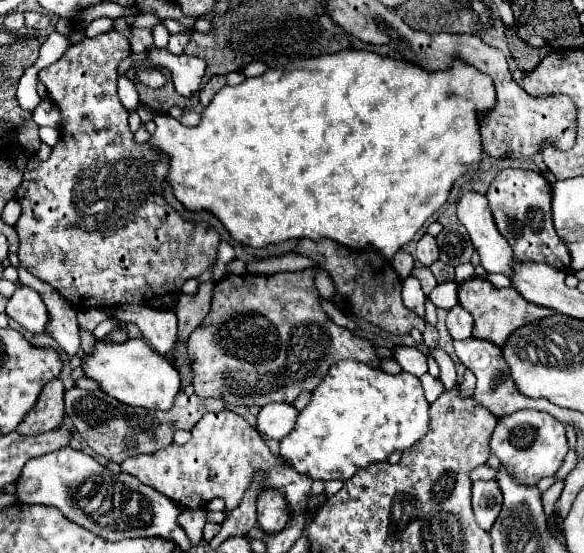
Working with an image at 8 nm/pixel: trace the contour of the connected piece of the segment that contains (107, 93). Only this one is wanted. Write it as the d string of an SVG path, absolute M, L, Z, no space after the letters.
M108 31L96 37L84 37L82 41L74 43L64 57L60 57L54 65L44 67L38 73L38 79L46 85L48 97L50 101L56 103L56 107L60 109L64 123L62 123L62 139L60 143L52 149L52 155L48 161L40 161L38 157L32 157L28 161L28 167L24 169L24 177L16 189L16 201L22 205L22 217L16 225L18 237L20 237L20 249L18 249L18 257L20 257L20 265L30 271L34 277L38 277L44 283L50 283L74 309L90 309L90 307L116 307L122 303L148 303L152 297L158 295L170 295L170 293L178 293L182 283L188 281L190 277L200 277L214 261L216 261L216 249L218 249L218 233L214 231L212 225L208 223L186 223L162 197L162 189L166 187L166 171L168 171L168 159L166 155L160 155L158 151L152 151L148 147L148 143L144 145L134 145L132 141L132 133L128 129L128 111L124 111L124 107L120 107L120 99L118 99L118 91L116 91L116 69L118 63L122 59L126 59L130 55L130 43L124 39L124 35L120 35L118 31Z

